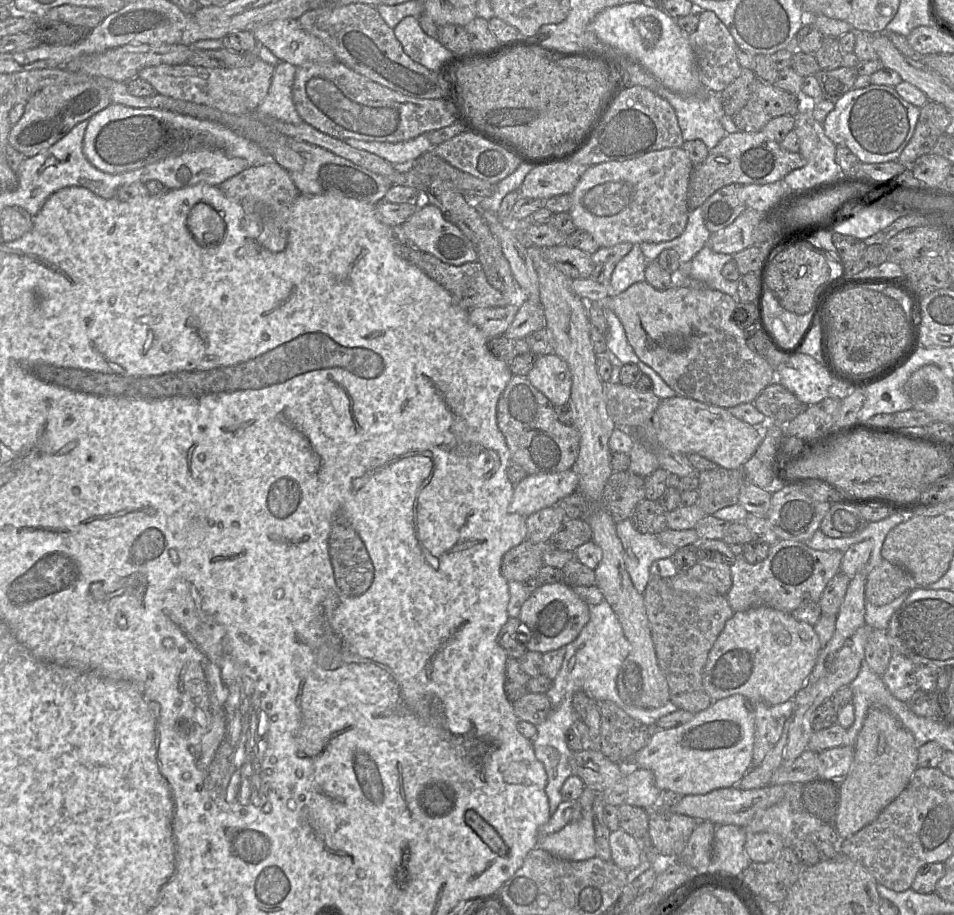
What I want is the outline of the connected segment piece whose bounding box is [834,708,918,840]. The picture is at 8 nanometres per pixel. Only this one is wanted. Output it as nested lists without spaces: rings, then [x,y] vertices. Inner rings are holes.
[[[871,709],[854,744],[854,759],[848,774],[839,782],[839,807],[834,827],[845,840],[874,821],[908,785],[918,767],[918,745],[913,735],[891,714]]]

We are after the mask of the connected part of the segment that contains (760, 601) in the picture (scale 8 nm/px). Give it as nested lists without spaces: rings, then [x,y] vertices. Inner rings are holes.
[[[779,540],[770,547],[767,558],[760,563],[750,564],[741,556],[737,557],[730,566],[732,586],[726,595],[733,611],[766,606],[792,613],[807,604],[819,603],[828,582],[841,572],[843,553],[816,550],[803,542]]]

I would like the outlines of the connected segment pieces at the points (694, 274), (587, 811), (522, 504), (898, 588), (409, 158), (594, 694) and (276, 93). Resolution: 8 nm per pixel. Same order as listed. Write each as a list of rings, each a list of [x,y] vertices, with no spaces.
[[[707,244],[690,261],[690,278],[694,283],[737,297],[737,281],[722,276],[723,266],[732,260],[732,255],[714,252]]]
[[[586,787],[578,799],[581,805],[581,818],[565,825],[559,831],[542,837],[537,847],[569,861],[582,861],[596,856],[593,826],[594,790]]]
[[[572,469],[558,473],[527,475],[514,487],[509,512],[520,514],[526,518],[541,509],[557,505],[561,499],[572,494],[576,490],[577,485],[578,476]]]
[[[886,559],[866,575],[865,599],[882,606],[917,587],[912,575]]]
[[[422,134],[411,140],[397,143],[363,141],[353,138],[346,139],[344,142],[349,146],[383,158],[402,173],[406,173],[412,168],[415,159],[435,147],[428,140],[428,134]]]
[[[605,599],[601,604],[590,607],[589,622],[582,629],[578,638],[566,646],[562,667],[553,680],[552,688],[546,694],[551,701],[552,710],[548,718],[540,725],[537,725],[537,735],[532,740],[535,755],[544,765],[547,774],[545,791],[549,800],[551,815],[563,801],[561,788],[564,782],[573,775],[570,758],[574,752],[568,747],[566,734],[579,719],[573,707],[575,693],[583,691],[595,702],[612,701],[631,717],[649,728],[653,728],[658,718],[678,710],[678,707],[671,700],[660,707],[649,709],[627,706],[622,701],[617,690],[617,676],[630,649],[631,644],[624,634],[621,623]]]
[[[280,61],[275,67],[271,84],[266,97],[255,110],[253,116],[274,117],[293,125],[302,124],[303,120],[296,111],[292,86],[297,67],[285,61]]]

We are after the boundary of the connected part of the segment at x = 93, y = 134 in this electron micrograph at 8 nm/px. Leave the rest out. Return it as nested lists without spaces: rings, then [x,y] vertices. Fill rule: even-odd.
[[[110,103],[88,119],[83,140],[83,152],[90,163],[108,174],[120,174],[137,170],[170,157],[195,151],[215,151],[230,158],[241,158],[248,162],[248,168],[276,163],[275,158],[257,143],[243,135],[208,119],[199,119],[168,110],[133,108],[123,104]]]

